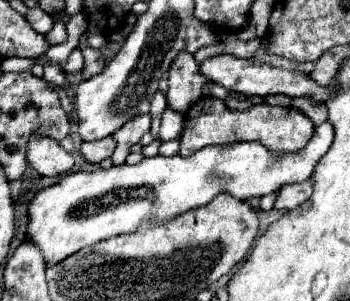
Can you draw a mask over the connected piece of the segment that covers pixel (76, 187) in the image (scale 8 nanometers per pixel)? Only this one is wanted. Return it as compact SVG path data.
M323 122L315 128L313 138L301 152L285 152L285 154L273 154L269 148L257 142L237 142L237 144L223 144L223 146L205 146L197 150L195 154L183 158L183 156L153 156L143 158L137 166L121 164L111 166L107 170L99 168L95 172L73 172L65 174L57 184L39 190L31 202L29 202L29 236L33 242L41 248L47 262L61 262L63 258L75 254L77 250L97 244L101 240L137 232L137 228L143 222L149 224L161 224L165 220L171 220L185 210L199 208L209 204L219 192L229 192L237 200L251 200L261 198L267 194L277 192L283 184L295 184L303 182L311 176L315 164L327 154L329 146L333 142L333 126L329 122Z

